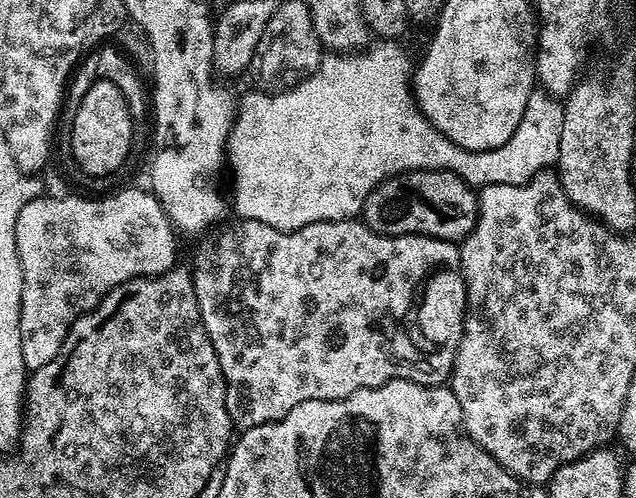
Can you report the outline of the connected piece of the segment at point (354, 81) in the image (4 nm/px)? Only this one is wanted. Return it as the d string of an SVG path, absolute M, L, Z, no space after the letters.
M379 41L366 49L357 50L354 53L327 53L324 54L319 68L307 79L301 80L295 87L289 87L286 91L268 93L262 89L251 89L244 99L240 98L235 112L235 121L230 124L227 132L227 163L235 170L235 199L233 195L233 211L239 219L252 219L261 221L278 231L296 231L305 225L324 223L334 219L355 219L363 210L363 203L368 193L378 187L384 179L403 174L404 171L452 171L457 173L466 183L478 189L485 185L521 185L527 183L539 174L554 168L559 161L559 150L561 149L561 129L563 128L563 103L556 96L545 90L536 89L532 91L529 101L525 105L525 113L521 117L521 125L497 149L488 151L470 151L461 149L449 141L428 119L419 112L413 94L413 63L407 60L405 52L399 48L400 44L395 41Z

